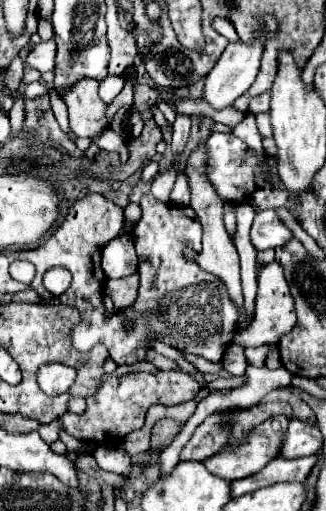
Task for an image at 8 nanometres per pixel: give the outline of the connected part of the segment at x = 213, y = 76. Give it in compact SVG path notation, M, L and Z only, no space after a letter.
M267 18L265 28L261 28L261 34L259 34L251 44L231 42L231 44L225 48L225 52L223 52L223 56L219 58L219 62L215 64L215 68L207 74L205 86L203 86L203 100L205 100L211 108L215 108L215 110L227 108L227 106L233 104L233 100L235 100L237 96L245 94L245 92L251 88L251 84L253 84L253 80L255 80L257 72L259 72L259 60L261 60L261 52L263 52L263 44L261 44L261 42L263 42L263 40L267 38L267 34L273 32L275 28L277 28L277 26L275 26L275 20L273 20L273 18Z

